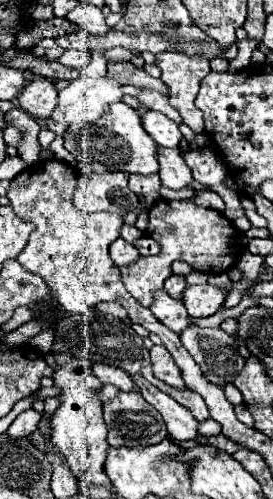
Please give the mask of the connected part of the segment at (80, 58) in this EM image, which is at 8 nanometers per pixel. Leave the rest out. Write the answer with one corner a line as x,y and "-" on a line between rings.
66,50
60,58
58,58
60,64
68,66
68,68
74,68
74,70
84,70
90,62
90,52
78,52
78,50

